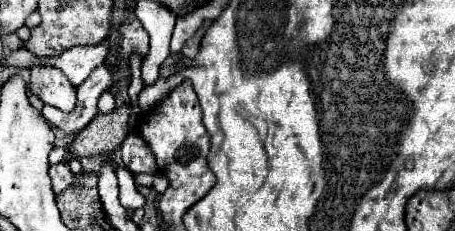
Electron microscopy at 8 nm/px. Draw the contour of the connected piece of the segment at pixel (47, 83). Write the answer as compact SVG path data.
M50 66L30 68L28 88L44 104L56 106L62 112L70 112L76 104L76 88L56 68L50 68Z

